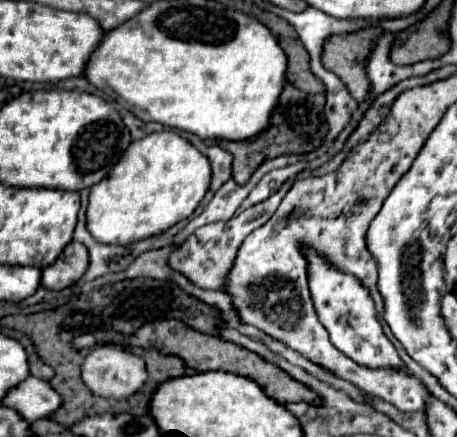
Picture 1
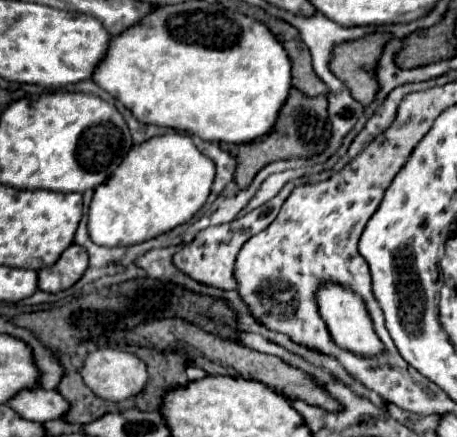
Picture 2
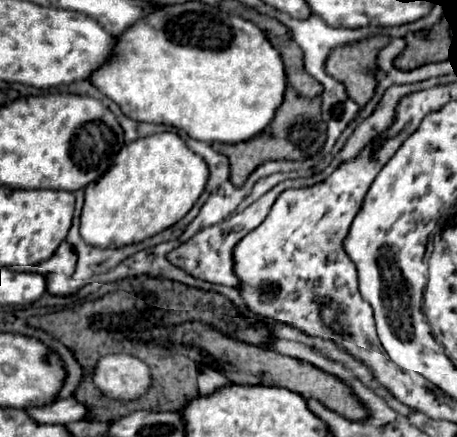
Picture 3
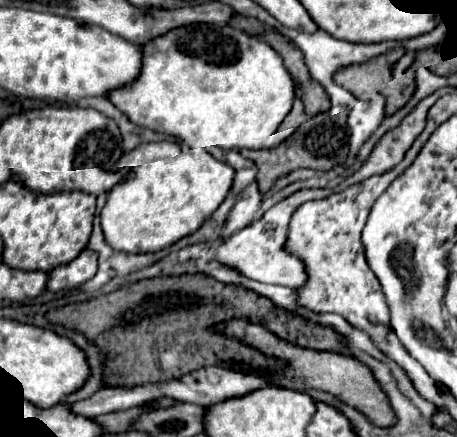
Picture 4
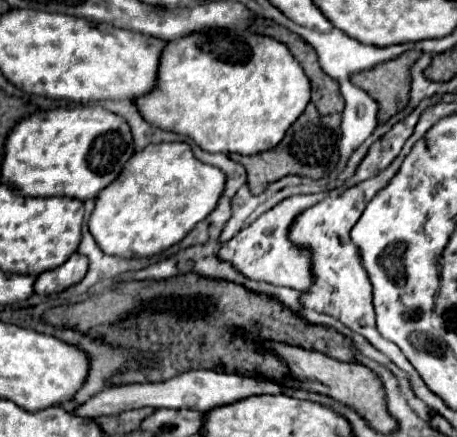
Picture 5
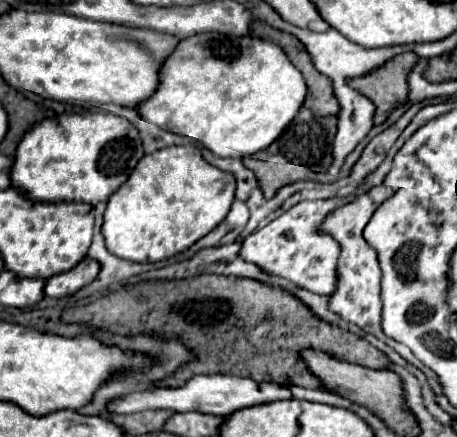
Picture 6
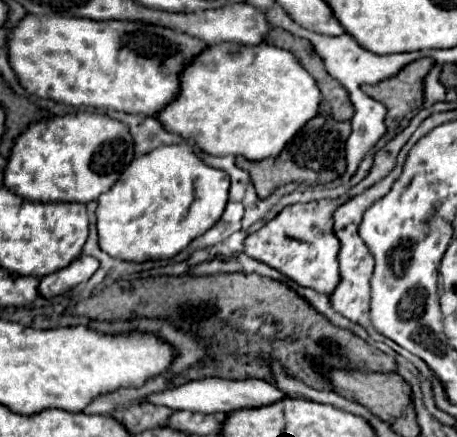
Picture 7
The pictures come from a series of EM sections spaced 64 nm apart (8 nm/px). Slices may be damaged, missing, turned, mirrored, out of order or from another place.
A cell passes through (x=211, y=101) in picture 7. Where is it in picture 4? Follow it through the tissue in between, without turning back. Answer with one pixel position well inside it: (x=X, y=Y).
(x=222, y=92)

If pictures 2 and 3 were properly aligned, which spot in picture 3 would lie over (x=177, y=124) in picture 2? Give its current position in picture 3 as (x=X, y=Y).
(x=167, y=121)

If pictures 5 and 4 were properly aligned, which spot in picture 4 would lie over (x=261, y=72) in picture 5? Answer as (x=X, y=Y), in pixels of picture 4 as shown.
(x=250, y=75)

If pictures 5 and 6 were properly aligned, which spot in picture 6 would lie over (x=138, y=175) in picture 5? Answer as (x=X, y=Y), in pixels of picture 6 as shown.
(x=147, y=177)

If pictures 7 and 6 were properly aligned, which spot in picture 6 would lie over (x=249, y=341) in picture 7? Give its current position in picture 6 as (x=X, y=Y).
(x=258, y=343)

